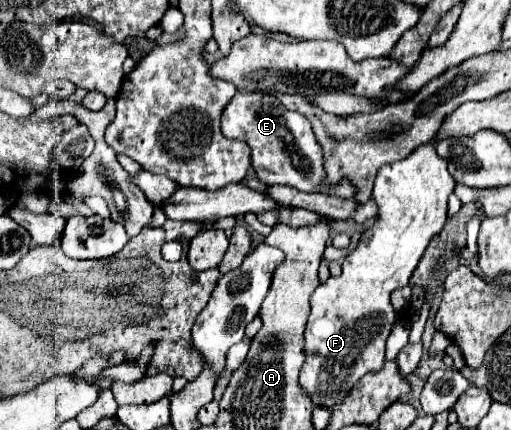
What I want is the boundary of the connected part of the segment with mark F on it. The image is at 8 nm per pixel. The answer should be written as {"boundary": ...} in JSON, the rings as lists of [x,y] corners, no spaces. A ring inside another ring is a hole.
{"boundary":[[[424,144],[408,158],[378,172],[372,192],[378,204],[374,226],[364,230],[356,248],[344,256],[342,274],[320,284],[310,300],[312,312],[304,330],[306,362],[300,370],[300,388],[314,406],[334,408],[364,374],[378,372],[384,366],[386,338],[396,322],[390,294],[408,286],[426,246],[444,228],[448,196],[454,186],[448,162],[436,154],[434,144]]]}

